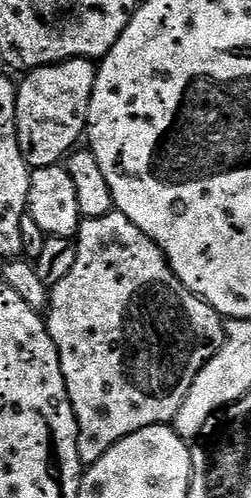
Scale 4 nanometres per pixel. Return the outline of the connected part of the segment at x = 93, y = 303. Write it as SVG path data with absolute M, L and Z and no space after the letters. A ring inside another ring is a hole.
M115 211L100 219L83 220L78 227L76 244L78 247L76 267L72 267L71 274L50 289L50 304L45 310L44 320L46 330L52 335L52 343L56 343L68 399L72 403L74 414L78 420L80 459L83 466L89 467L95 465L113 445L120 443L120 439L124 439L144 427L173 422L174 416L178 414L188 395L188 391L192 391L192 383L196 379L196 375L200 375L200 371L218 353L219 347L224 343L226 326L223 318L219 317L218 312L207 301L201 301L195 293L188 291L188 287L184 287L184 283L180 283L180 279L176 279L172 267L166 261L165 255L162 254L162 248L152 239L148 239L148 235L144 235L144 231L140 231L140 227L136 227L122 213Z

